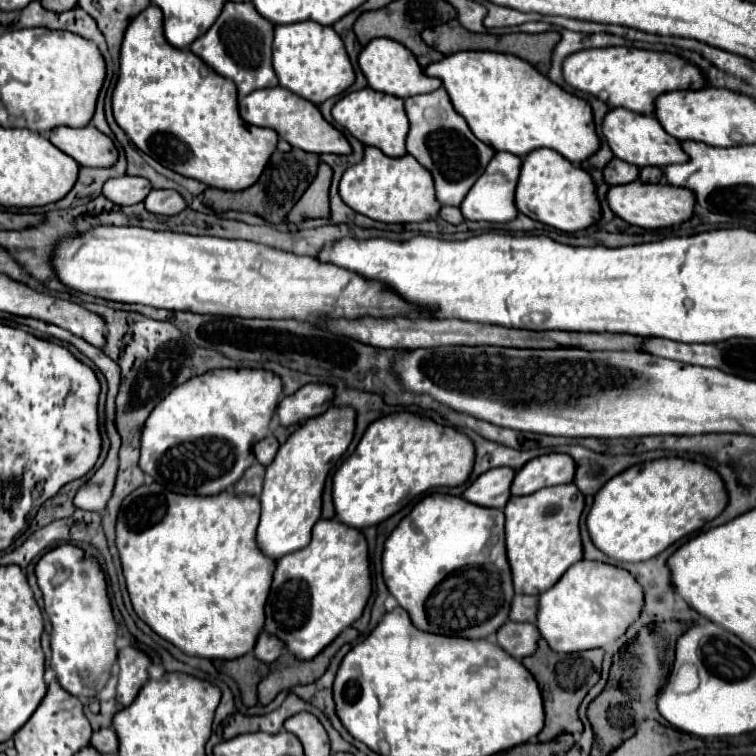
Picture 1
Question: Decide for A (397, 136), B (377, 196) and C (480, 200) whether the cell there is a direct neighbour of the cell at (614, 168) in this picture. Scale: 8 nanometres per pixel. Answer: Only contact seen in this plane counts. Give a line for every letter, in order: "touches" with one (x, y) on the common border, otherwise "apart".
A: apart
B: apart
C: apart

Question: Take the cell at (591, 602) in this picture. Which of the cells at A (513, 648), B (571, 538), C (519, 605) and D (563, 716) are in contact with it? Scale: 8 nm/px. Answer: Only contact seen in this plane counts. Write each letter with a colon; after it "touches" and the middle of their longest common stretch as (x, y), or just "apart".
A: touches (538, 630)
B: touches (560, 576)
C: touches (537, 608)
D: touches (563, 652)

